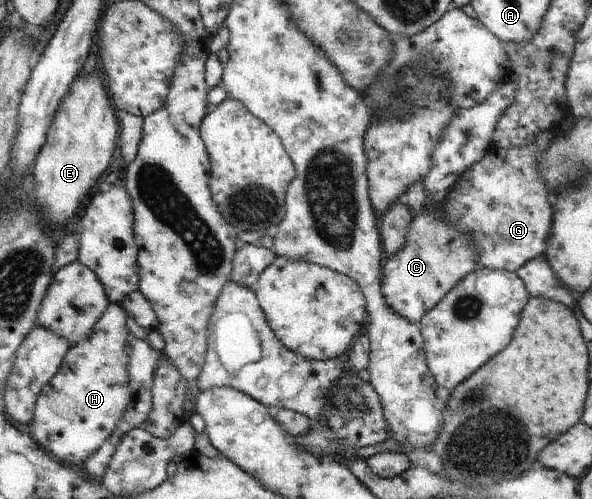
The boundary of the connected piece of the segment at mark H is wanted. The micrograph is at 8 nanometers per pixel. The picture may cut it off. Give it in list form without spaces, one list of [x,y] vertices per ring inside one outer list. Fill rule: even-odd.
[[[110,304],[106,311],[95,323],[93,330],[81,341],[75,343],[64,356],[58,373],[43,387],[33,411],[32,421],[29,423],[33,439],[50,456],[61,463],[74,466],[72,461],[84,463],[94,452],[97,452],[104,442],[115,432],[122,419],[124,410],[132,401],[132,390],[129,386],[127,352],[127,336],[129,330],[126,327],[125,309],[121,304]],[[60,395],[66,395],[68,401],[72,399],[72,405],[64,405],[62,411],[56,409],[56,399]]]

